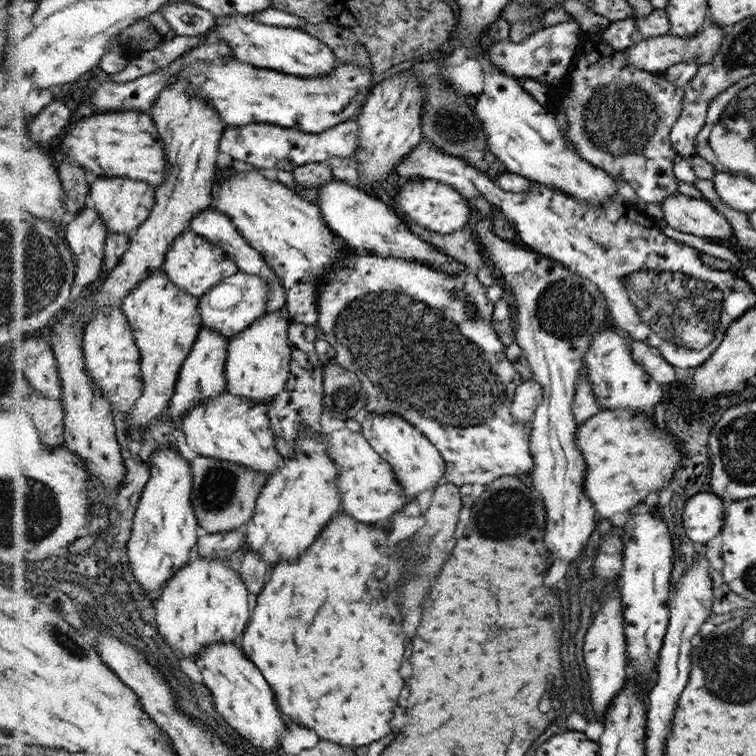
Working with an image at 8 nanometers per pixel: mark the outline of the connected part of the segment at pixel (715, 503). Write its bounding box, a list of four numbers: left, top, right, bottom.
[682,489,726,544]

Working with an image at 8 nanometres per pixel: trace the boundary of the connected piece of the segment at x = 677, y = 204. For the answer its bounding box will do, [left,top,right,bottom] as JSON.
[661,194,733,242]

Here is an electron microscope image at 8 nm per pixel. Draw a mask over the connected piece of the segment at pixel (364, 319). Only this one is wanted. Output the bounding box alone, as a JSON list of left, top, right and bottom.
[317,249,534,487]

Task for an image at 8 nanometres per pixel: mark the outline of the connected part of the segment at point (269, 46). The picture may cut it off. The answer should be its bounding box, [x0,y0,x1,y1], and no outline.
[213,14,337,78]

